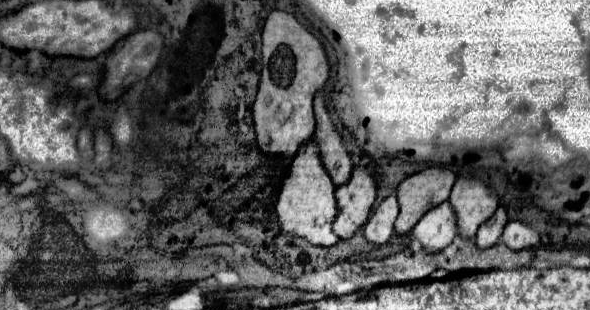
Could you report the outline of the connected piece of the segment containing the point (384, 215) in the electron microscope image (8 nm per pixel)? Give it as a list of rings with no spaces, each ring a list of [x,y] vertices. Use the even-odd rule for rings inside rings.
[[[389,195],[385,197],[379,207],[371,213],[371,221],[365,223],[365,237],[367,241],[371,243],[377,243],[377,245],[383,245],[389,241],[389,237],[393,235],[393,223],[399,215],[399,205],[397,205],[397,195]]]

